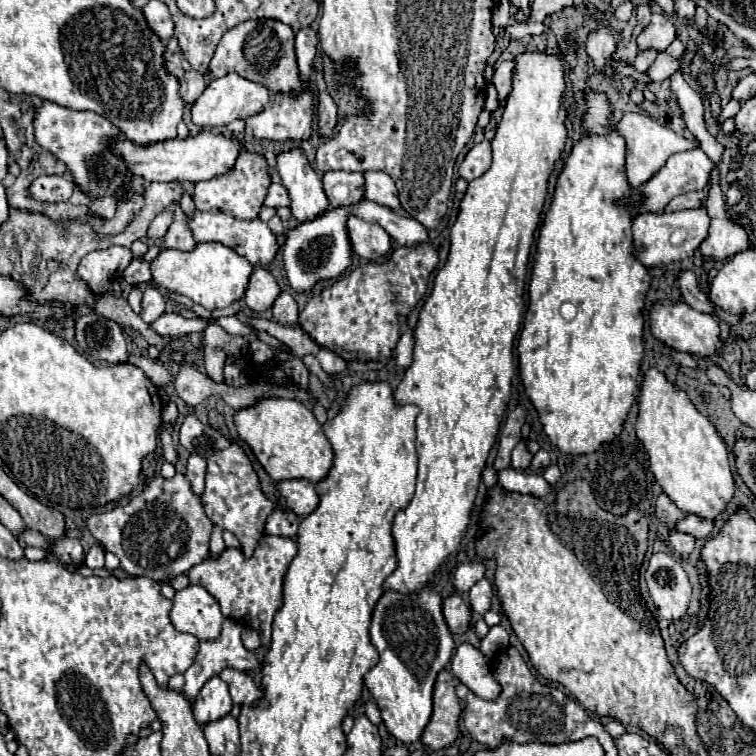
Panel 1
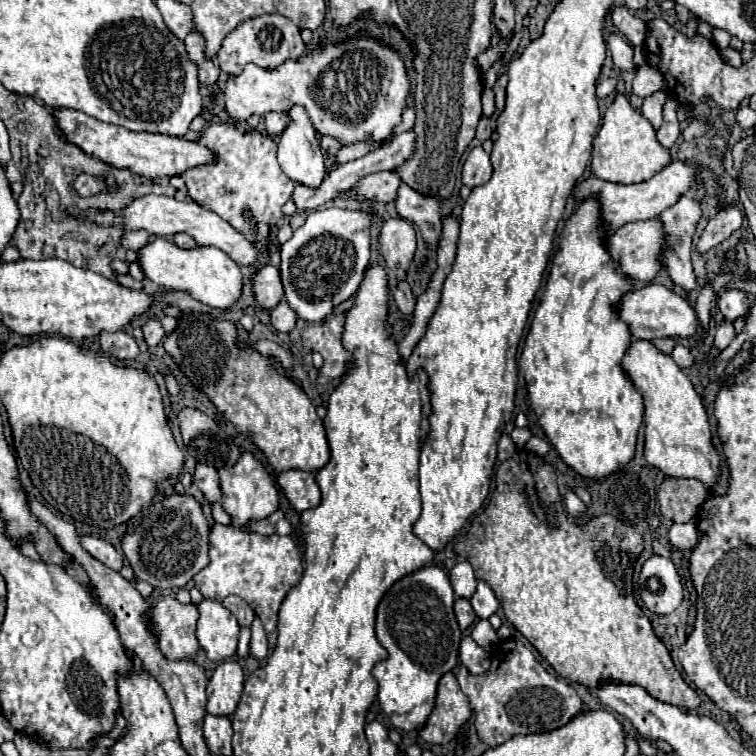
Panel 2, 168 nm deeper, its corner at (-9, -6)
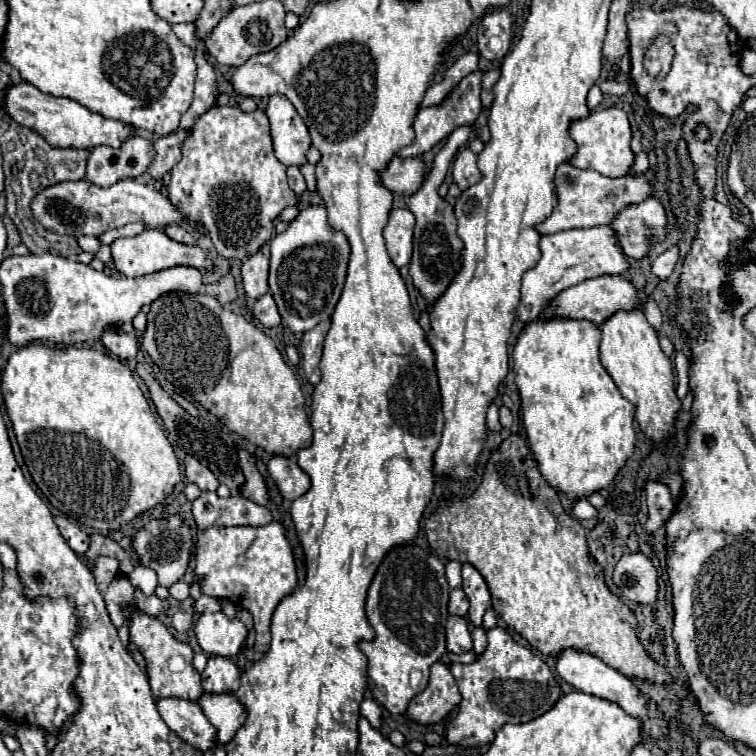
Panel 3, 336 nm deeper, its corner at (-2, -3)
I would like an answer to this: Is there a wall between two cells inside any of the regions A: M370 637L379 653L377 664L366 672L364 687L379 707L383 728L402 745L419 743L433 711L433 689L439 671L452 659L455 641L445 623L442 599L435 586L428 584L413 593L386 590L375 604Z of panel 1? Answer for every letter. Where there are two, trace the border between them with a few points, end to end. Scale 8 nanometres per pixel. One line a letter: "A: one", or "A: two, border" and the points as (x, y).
A: one

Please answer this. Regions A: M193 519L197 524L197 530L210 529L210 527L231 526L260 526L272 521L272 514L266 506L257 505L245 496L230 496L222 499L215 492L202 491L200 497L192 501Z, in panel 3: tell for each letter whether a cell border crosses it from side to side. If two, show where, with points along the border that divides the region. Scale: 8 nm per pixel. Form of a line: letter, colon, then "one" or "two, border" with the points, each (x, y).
A: one

